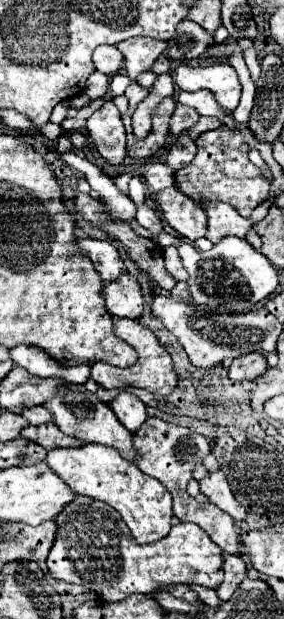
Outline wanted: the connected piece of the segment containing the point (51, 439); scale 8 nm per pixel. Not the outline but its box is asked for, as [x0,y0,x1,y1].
[20,423,84,449]

